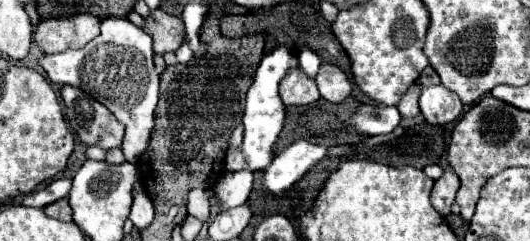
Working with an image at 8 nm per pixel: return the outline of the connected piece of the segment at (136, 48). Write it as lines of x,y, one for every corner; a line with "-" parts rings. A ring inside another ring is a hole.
109,16
101,20
101,34
81,50
67,50
63,54
41,56
39,64
55,84
71,84
91,94
105,104
115,118
125,124
125,138
121,144
123,156
137,162
145,152
153,132
153,112
159,98
159,74
153,66
151,36
137,28
127,18

